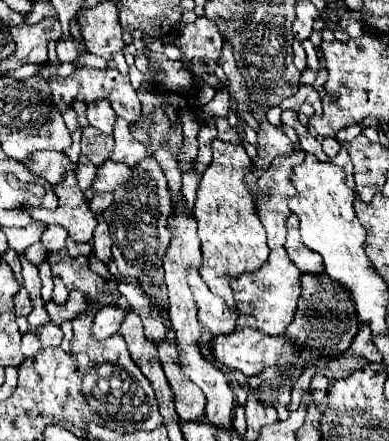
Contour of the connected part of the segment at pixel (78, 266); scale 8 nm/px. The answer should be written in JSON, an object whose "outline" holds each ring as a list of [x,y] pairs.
{"outline":[[[60,251],[48,255],[48,263],[52,267],[52,273],[60,277],[68,289],[80,289],[88,297],[102,295],[102,287],[106,287],[106,281],[98,273],[90,271],[86,257],[72,259],[66,251]]]}

